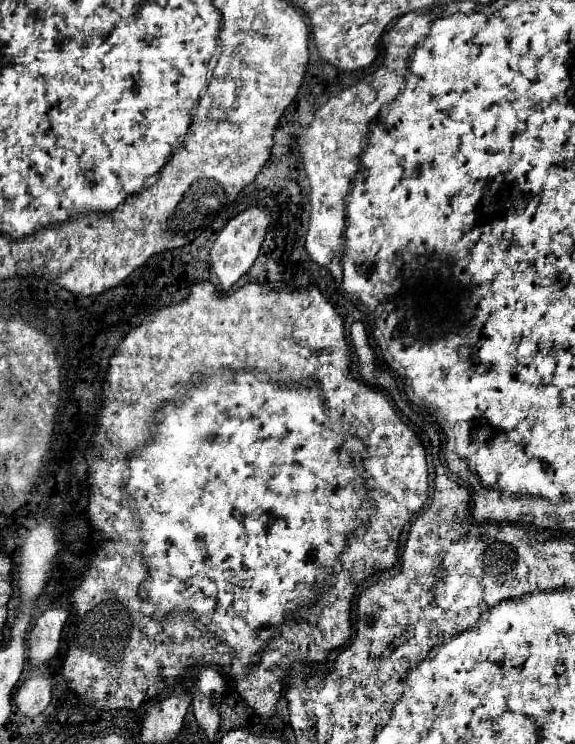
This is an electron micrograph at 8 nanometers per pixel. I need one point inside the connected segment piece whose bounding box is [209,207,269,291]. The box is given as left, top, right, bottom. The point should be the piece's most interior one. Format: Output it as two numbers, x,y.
237,246

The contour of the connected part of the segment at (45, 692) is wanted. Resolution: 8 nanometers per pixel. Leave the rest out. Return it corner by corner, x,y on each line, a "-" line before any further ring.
37,675
27,679
15,693
15,705
27,717
39,715
51,701
51,679
47,675

